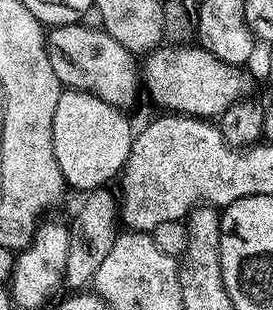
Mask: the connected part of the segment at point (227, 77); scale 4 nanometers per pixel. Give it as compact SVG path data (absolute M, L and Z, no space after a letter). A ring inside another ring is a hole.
M161 46L154 52L147 53L142 64L142 78L148 93L152 94L152 100L161 104L161 109L181 116L198 116L201 118L218 118L226 110L230 110L232 104L239 104L249 95L252 88L252 80L247 76L245 69L238 64L227 64L222 58L216 57L201 46L194 48L168 48Z

